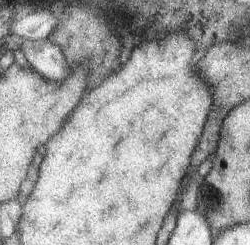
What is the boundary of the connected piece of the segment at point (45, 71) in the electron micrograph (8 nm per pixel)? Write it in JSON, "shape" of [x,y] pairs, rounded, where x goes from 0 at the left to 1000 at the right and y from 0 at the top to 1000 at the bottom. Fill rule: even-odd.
{"shape":[[[160,159],[92,163],[68,192],[92,212],[124,282],[184,327],[236,339],[276,314],[284,286],[232,184]]]}

